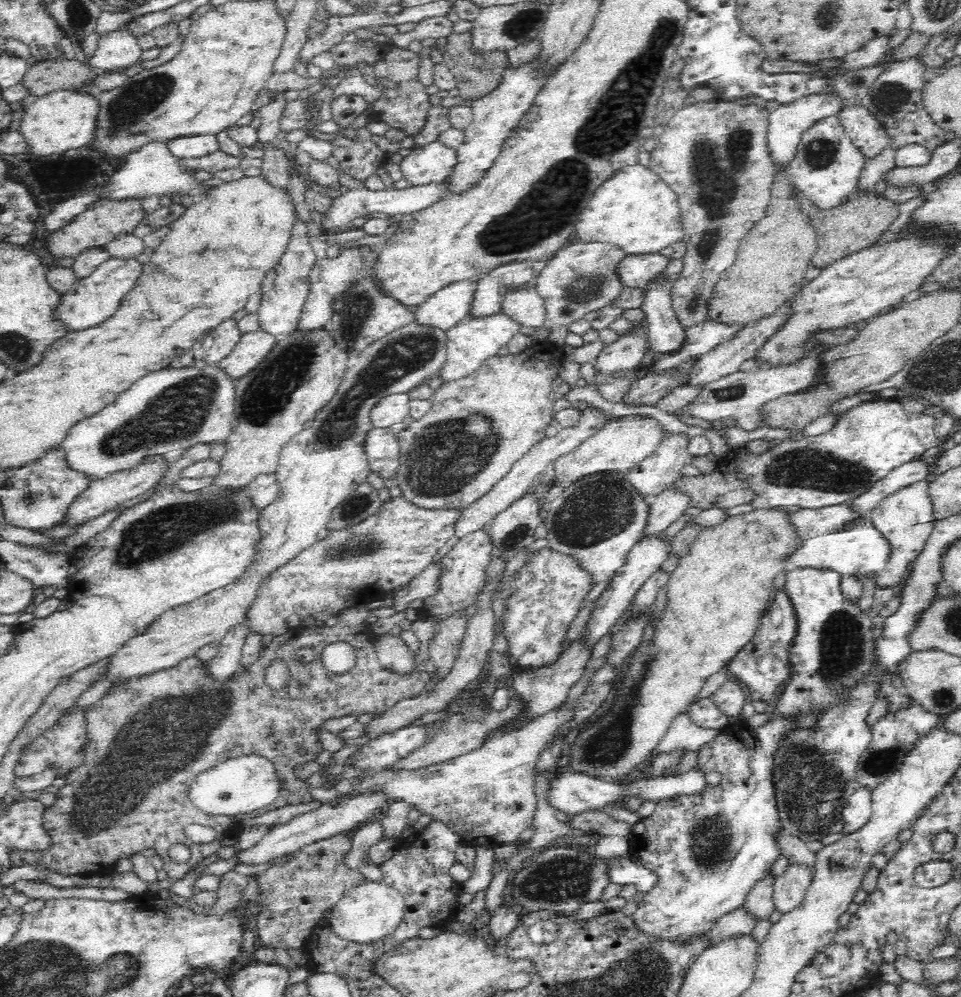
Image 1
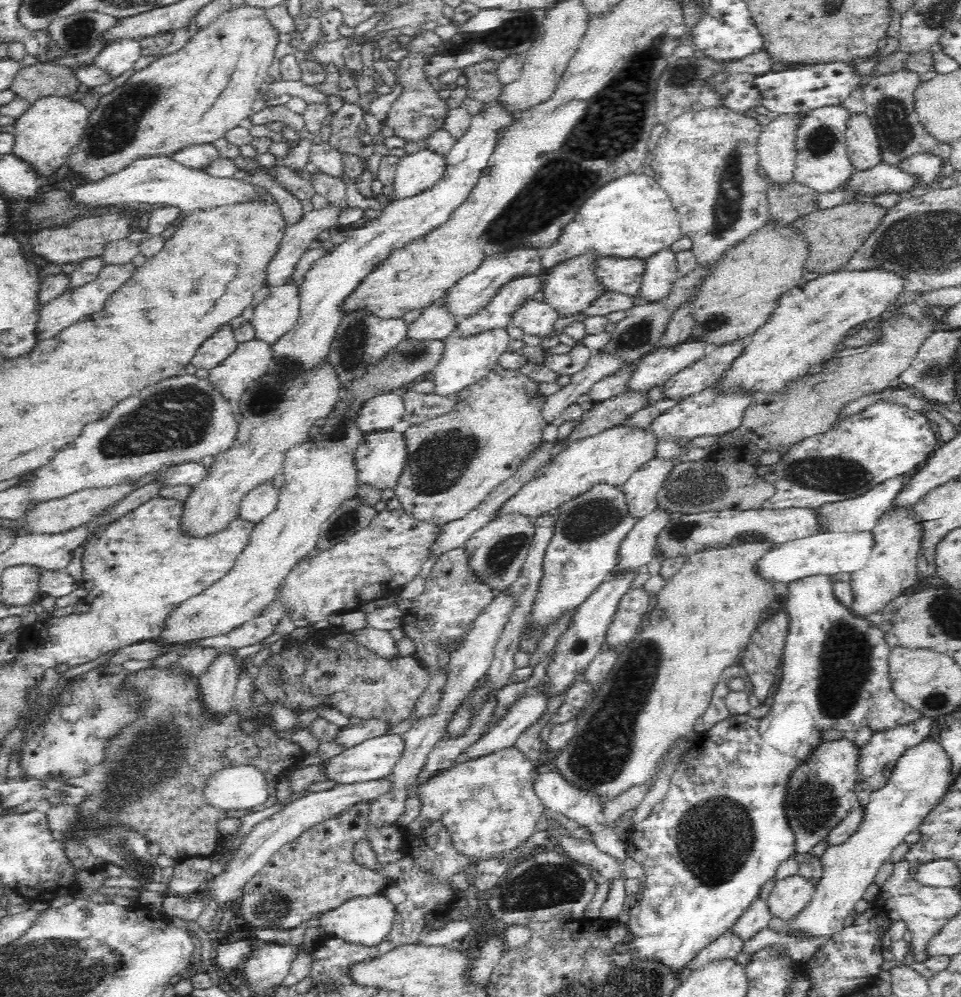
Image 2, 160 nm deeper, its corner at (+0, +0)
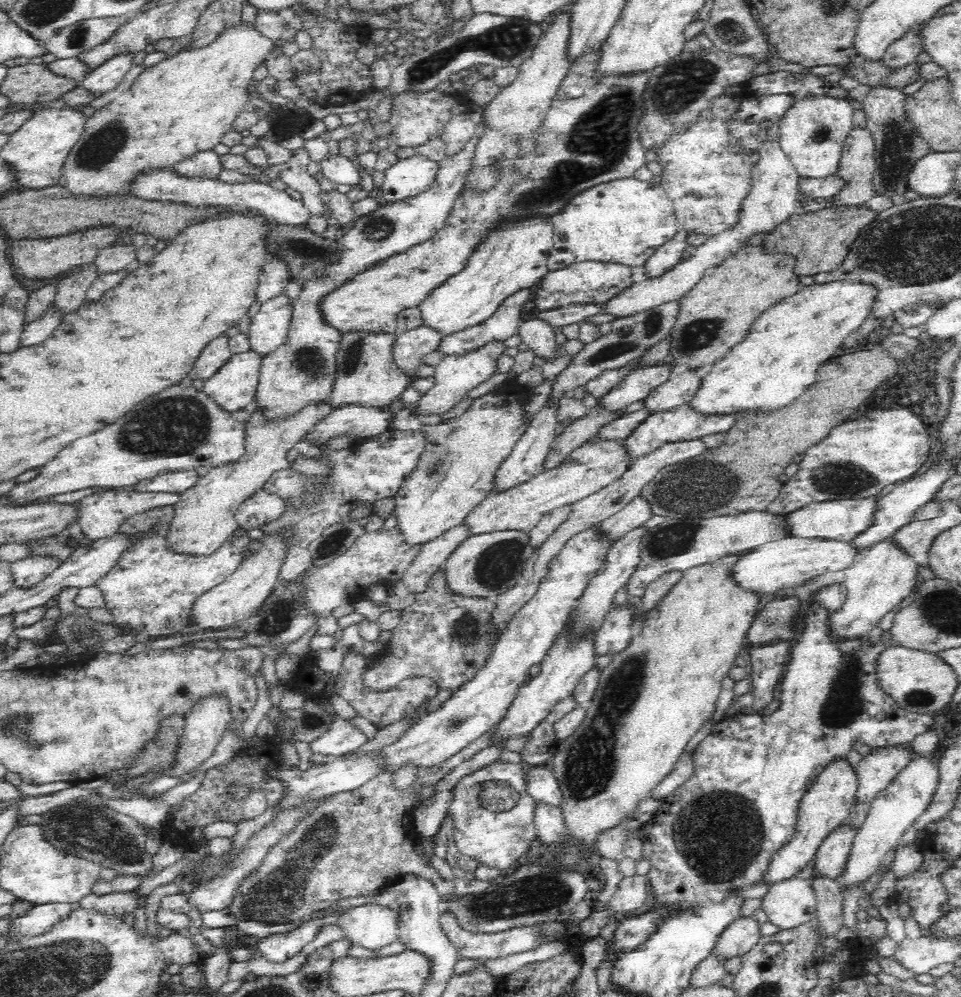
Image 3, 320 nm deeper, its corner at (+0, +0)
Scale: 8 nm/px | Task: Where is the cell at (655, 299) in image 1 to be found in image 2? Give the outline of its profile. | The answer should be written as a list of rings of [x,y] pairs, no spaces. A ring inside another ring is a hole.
[[[669,248],[661,250],[656,256],[646,259],[641,290],[636,297],[645,304],[662,303],[668,299],[674,289],[674,282],[678,276],[677,260]]]

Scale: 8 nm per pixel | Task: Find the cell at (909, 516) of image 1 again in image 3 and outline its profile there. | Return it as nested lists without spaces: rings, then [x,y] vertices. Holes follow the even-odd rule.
[[[884,537],[856,554],[854,566],[845,570],[843,585],[847,588],[844,604],[830,616],[830,625],[840,637],[860,635],[866,638],[868,631],[879,624],[880,618],[892,610],[901,600],[911,596],[920,582],[919,564],[906,553],[894,537]]]

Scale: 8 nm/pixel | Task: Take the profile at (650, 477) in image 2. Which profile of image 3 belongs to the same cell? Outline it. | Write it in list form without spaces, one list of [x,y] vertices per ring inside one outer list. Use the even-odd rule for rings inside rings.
[[[640,492],[622,510],[602,520],[600,529],[608,531],[610,541],[614,542],[629,530],[648,522],[648,519],[653,515],[651,508],[652,503],[648,499],[644,499]]]

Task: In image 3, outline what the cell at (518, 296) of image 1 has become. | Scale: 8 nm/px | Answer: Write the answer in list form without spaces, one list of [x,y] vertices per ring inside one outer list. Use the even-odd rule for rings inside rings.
[[[536,314],[521,322],[517,334],[522,337],[522,342],[530,346],[536,356],[546,361],[554,360],[560,354],[557,353],[560,344],[555,339],[555,328]]]

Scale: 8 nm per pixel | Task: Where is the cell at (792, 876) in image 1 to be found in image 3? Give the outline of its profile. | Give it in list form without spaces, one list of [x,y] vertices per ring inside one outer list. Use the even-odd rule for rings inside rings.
[[[799,877],[787,878],[769,885],[768,892],[762,898],[761,909],[768,915],[768,922],[789,930],[814,921],[817,915],[817,898],[811,885],[811,879]]]

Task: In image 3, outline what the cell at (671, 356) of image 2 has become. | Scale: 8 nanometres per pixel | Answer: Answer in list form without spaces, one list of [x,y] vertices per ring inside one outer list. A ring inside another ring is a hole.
[[[672,358],[668,362],[658,362],[652,366],[635,366],[614,390],[611,390],[598,404],[610,410],[626,408],[638,400],[644,400],[658,386],[670,378],[675,364]]]

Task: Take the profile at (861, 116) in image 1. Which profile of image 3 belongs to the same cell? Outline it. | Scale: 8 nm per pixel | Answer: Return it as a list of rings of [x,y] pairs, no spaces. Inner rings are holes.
[[[854,126],[843,146],[840,168],[836,175],[848,181],[840,194],[832,197],[827,206],[864,205],[874,196],[871,180],[876,168],[876,147],[872,133],[864,127]]]

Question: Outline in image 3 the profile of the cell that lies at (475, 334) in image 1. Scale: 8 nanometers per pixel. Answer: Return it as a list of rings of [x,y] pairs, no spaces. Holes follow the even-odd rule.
[[[504,341],[485,342],[480,348],[466,352],[466,354],[445,354],[437,364],[436,373],[433,375],[435,383],[420,400],[420,410],[428,413],[442,413],[449,411],[458,404],[465,394],[475,386],[486,382],[497,373],[498,358],[507,350]]]

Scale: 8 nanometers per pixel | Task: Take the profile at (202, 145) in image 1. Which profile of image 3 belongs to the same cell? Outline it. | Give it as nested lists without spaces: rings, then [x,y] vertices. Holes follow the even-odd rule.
[[[201,150],[173,164],[178,174],[186,177],[214,178],[221,171],[221,156],[214,150]]]

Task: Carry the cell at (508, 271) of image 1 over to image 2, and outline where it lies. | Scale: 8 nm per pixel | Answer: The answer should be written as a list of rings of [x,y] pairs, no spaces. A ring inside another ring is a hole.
[[[518,275],[502,283],[496,294],[482,306],[482,309],[458,320],[457,328],[460,336],[508,327],[514,310],[524,300],[539,296],[543,286],[542,277],[542,275]]]

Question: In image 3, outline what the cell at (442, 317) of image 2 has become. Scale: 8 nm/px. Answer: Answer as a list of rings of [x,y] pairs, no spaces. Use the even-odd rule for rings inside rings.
[[[425,326],[402,332],[397,336],[395,346],[395,360],[400,370],[415,377],[415,371],[420,367],[420,360],[424,354],[439,349],[444,334],[436,328]]]

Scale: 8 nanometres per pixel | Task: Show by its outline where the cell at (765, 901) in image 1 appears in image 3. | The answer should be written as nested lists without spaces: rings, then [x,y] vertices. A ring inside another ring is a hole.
[[[740,916],[724,933],[720,934],[714,950],[724,955],[726,960],[734,955],[742,956],[748,952],[760,940],[760,922],[753,920],[751,916]]]

